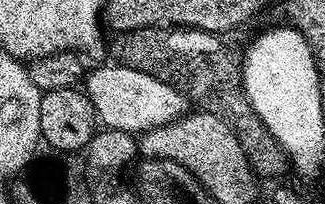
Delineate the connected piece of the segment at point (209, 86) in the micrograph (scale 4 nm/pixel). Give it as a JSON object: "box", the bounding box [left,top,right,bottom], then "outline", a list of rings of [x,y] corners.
{"box":[110,27,290,179],"outline":[[[178,27],[169,31],[141,29],[138,32],[123,33],[113,38],[114,43],[110,45],[110,53],[114,55],[113,60],[138,71],[152,75],[156,79],[183,93],[201,112],[214,114],[222,118],[238,135],[242,143],[244,154],[251,164],[252,172],[257,178],[278,179],[290,171],[290,163],[287,154],[279,144],[269,135],[267,129],[258,119],[257,115],[249,106],[248,99],[241,91],[242,87],[242,57],[239,52],[235,53],[230,46],[224,42],[223,34],[204,32],[201,29],[186,29]]]}

